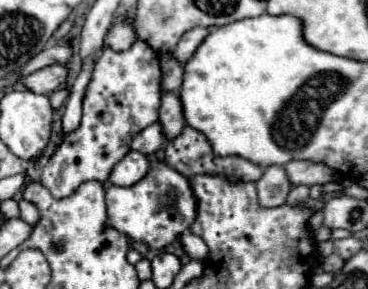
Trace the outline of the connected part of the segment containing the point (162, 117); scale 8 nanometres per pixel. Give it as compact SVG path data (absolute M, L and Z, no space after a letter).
M165 92L161 96L161 110L159 110L159 122L165 130L167 140L173 140L181 134L183 126L185 126L185 118L183 118L183 106L181 106L181 98L175 92Z

